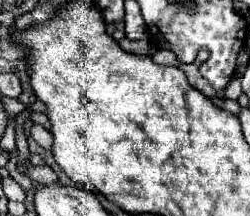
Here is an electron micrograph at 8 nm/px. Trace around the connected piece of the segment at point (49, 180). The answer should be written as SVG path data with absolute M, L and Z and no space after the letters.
M28 165L26 175L35 182L45 185L52 185L59 181L57 174L47 165Z

